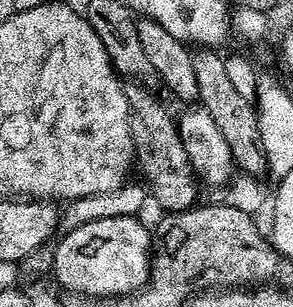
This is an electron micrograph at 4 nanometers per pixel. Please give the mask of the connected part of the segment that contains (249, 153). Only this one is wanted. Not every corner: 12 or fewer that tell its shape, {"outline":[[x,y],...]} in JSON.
{"outline":[[191,51],[200,104],[251,177],[268,170],[254,104],[225,57]]}

